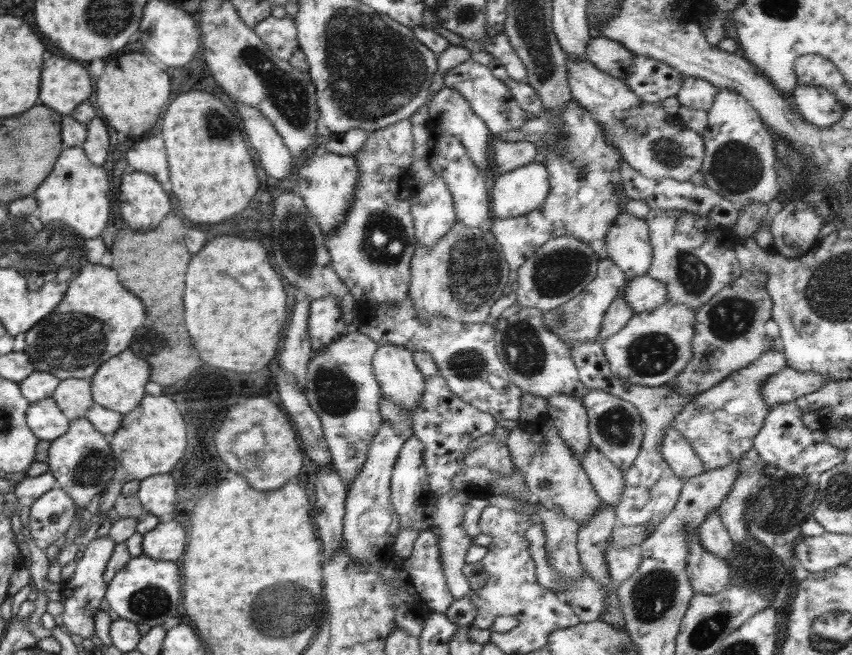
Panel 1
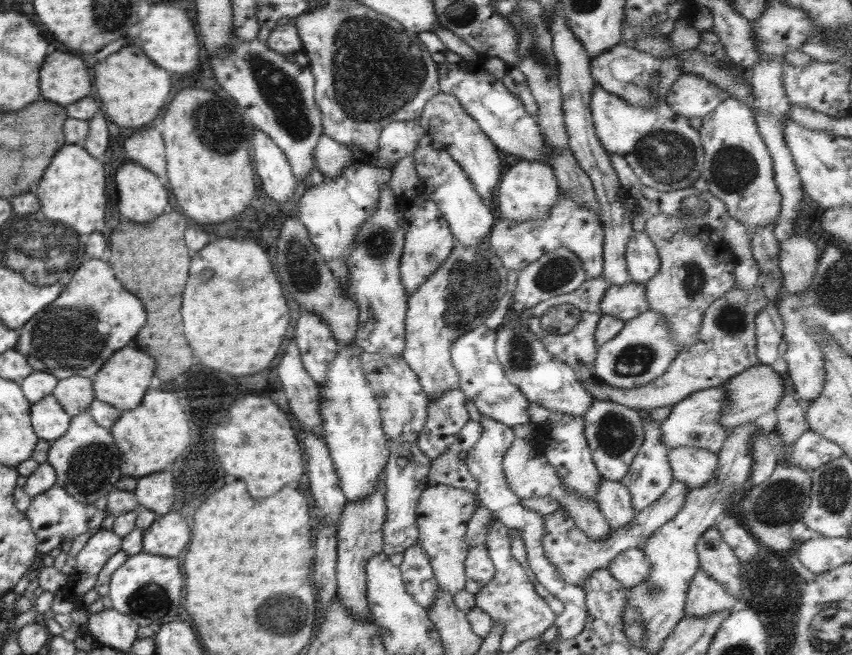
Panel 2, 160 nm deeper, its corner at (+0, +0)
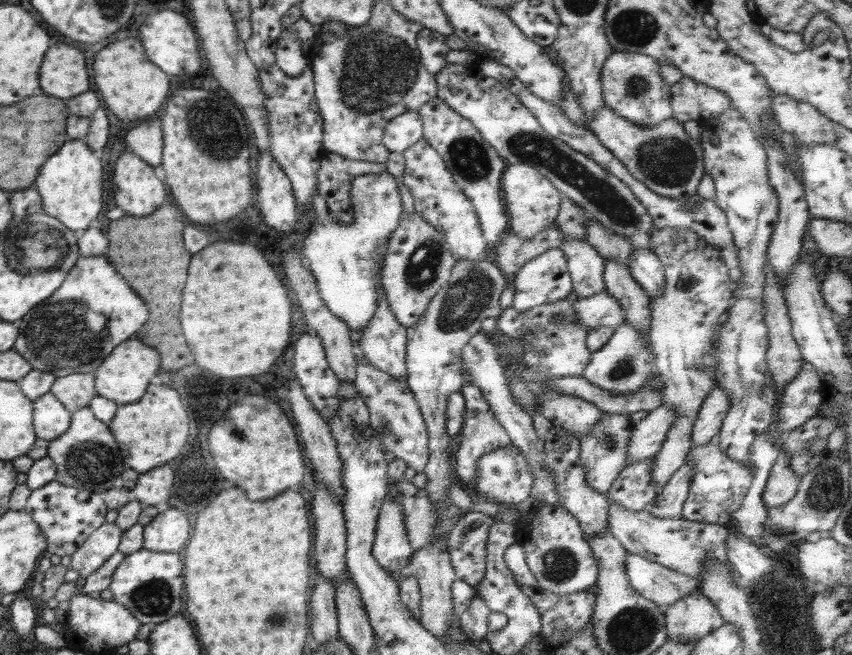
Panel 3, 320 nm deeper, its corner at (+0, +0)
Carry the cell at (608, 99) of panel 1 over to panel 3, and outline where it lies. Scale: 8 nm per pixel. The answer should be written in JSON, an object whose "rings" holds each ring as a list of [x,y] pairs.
{"rings":[[[604,105],[595,114],[594,120],[588,123],[588,128],[598,137],[598,141],[626,167],[632,176],[644,183],[652,192],[666,198],[681,198],[696,193],[700,179],[705,173],[703,166],[703,149],[698,139],[690,138],[683,130],[682,122],[673,117],[667,118],[660,124],[638,126],[633,122],[620,118],[611,108]]]}

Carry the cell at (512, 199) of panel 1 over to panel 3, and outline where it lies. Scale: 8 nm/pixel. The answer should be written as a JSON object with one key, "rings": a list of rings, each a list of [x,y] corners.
{"rings":[[[508,164],[501,178],[501,188],[504,206],[509,216],[508,230],[520,238],[532,238],[555,222],[562,194],[535,168],[524,164]]]}

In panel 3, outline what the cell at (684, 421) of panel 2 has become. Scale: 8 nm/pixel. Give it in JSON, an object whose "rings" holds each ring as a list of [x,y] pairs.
{"rings":[[[663,405],[652,410],[644,420],[640,420],[631,430],[626,467],[631,462],[642,462],[658,454],[674,420],[676,420],[676,409]]]}

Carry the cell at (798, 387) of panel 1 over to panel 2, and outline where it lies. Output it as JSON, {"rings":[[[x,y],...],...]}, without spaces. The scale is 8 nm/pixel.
{"rings":[[[758,364],[730,378],[726,383],[726,391],[728,391],[727,402],[730,402],[730,406],[722,412],[720,425],[731,431],[735,427],[748,426],[748,424],[755,427],[754,422],[757,418],[774,412],[778,402],[786,394],[786,385],[780,374],[772,369],[772,365]]]}

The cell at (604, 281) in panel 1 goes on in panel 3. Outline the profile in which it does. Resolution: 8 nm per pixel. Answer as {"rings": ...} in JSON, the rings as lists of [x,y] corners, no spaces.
{"rings":[[[575,293],[568,298],[549,302],[528,310],[518,312],[514,307],[502,310],[497,317],[497,327],[506,335],[519,339],[524,348],[524,364],[530,371],[545,373],[552,377],[581,376],[592,353],[586,347],[587,328],[577,322],[573,302],[577,301]]]}

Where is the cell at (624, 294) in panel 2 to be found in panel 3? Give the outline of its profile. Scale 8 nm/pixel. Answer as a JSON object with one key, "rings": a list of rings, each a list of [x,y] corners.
{"rings":[[[607,290],[573,302],[577,322],[589,331],[601,326],[618,327],[625,322],[620,303]]]}

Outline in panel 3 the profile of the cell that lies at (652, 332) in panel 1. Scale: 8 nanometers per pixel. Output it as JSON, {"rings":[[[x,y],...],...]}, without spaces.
{"rings":[[[624,322],[615,328],[614,334],[605,346],[592,353],[592,358],[586,365],[582,376],[594,387],[600,387],[602,391],[606,390],[608,393],[626,396],[638,392],[638,389],[656,374],[658,374],[656,355],[652,351],[648,334],[643,334]]]}

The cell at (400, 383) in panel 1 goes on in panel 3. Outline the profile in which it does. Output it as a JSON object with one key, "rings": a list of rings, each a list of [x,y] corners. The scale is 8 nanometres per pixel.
{"rings":[[[366,358],[357,361],[354,382],[359,395],[366,403],[366,409],[370,412],[370,427],[376,431],[385,450],[392,452],[395,458],[403,460],[412,473],[423,472],[430,454],[429,438],[422,412],[408,384],[400,383],[392,375],[378,370],[376,366],[370,365]]]}

